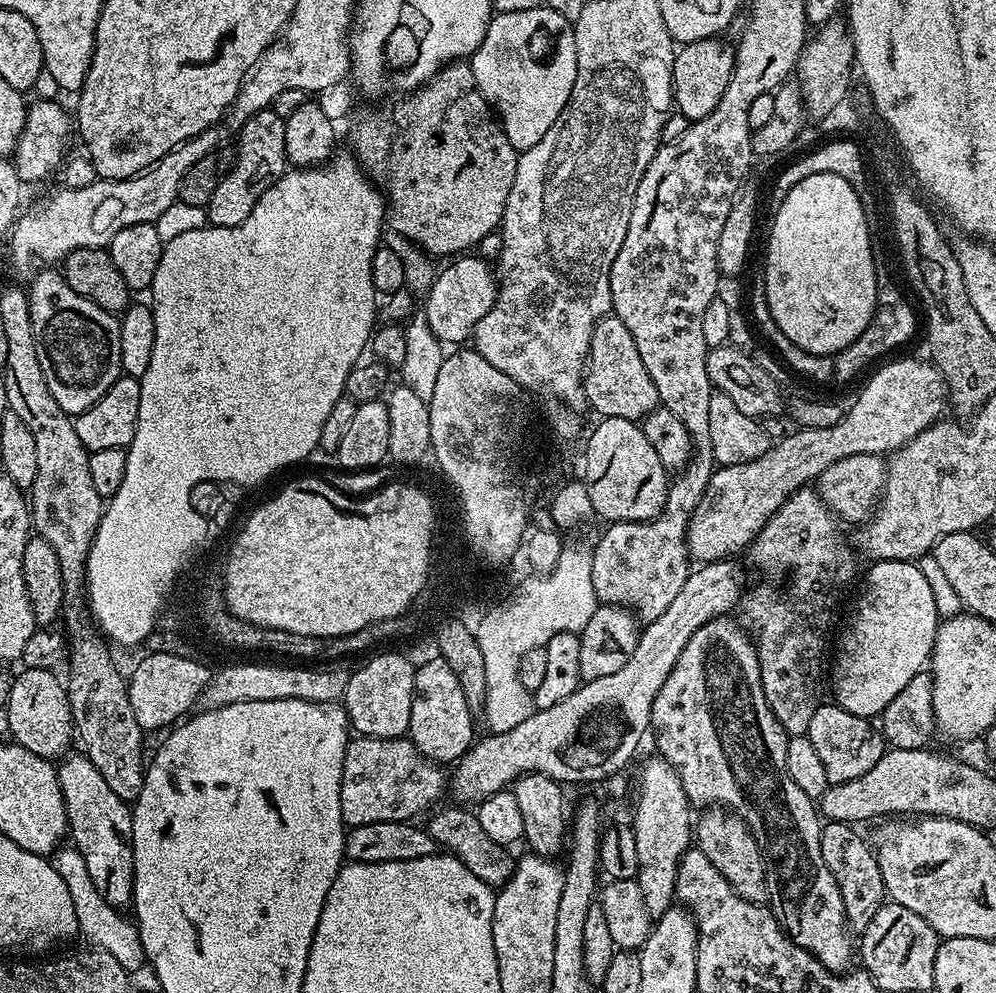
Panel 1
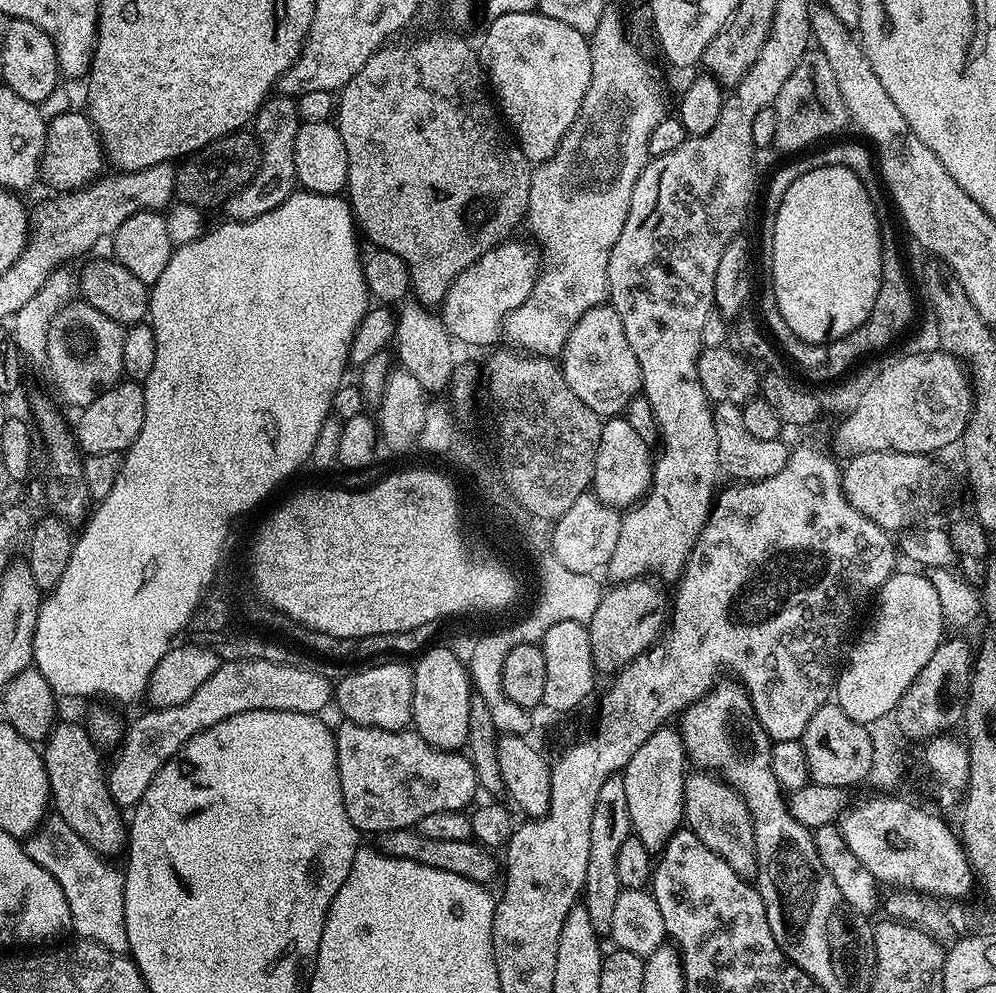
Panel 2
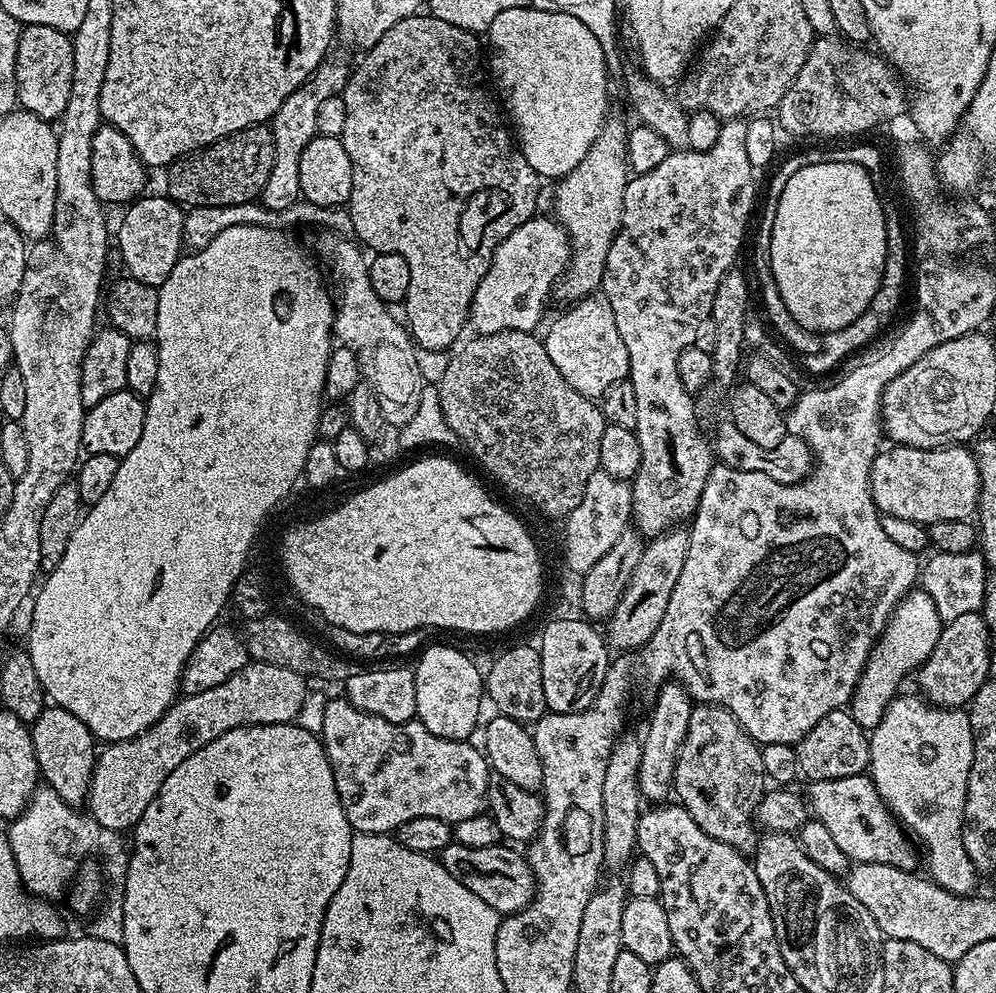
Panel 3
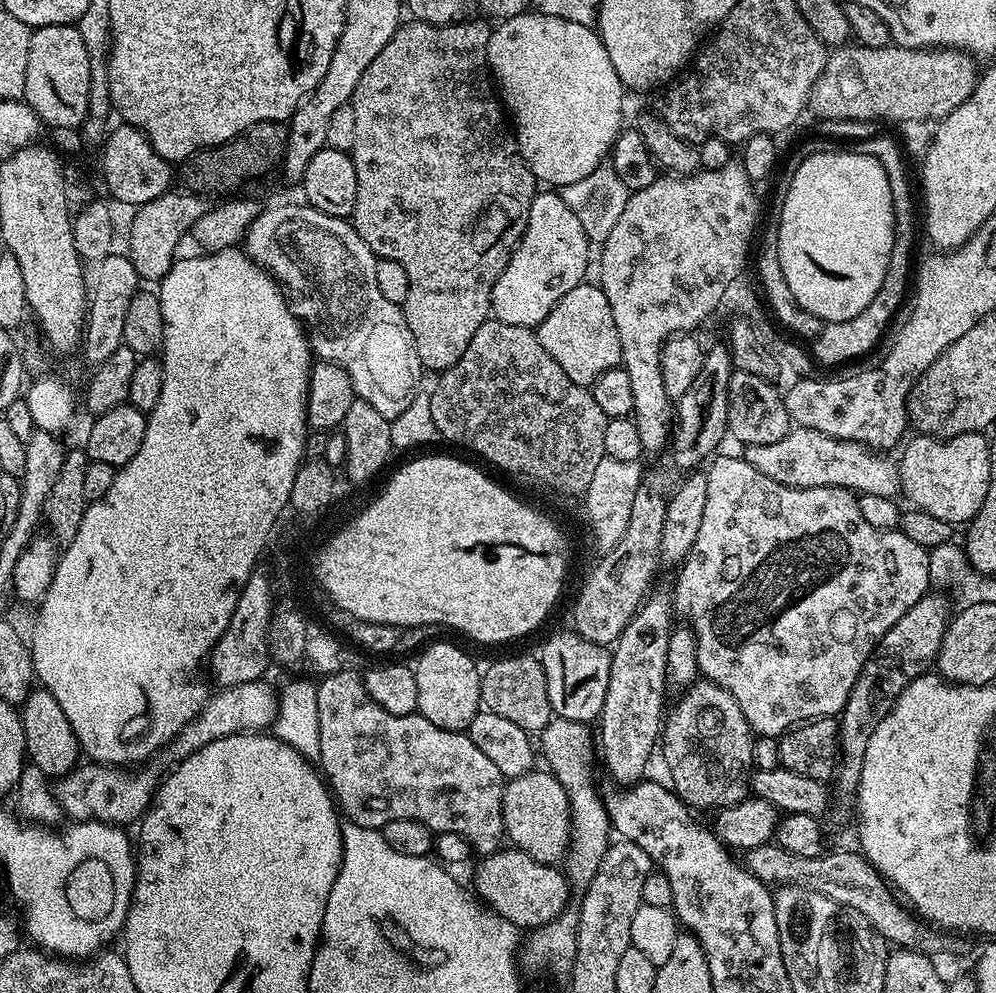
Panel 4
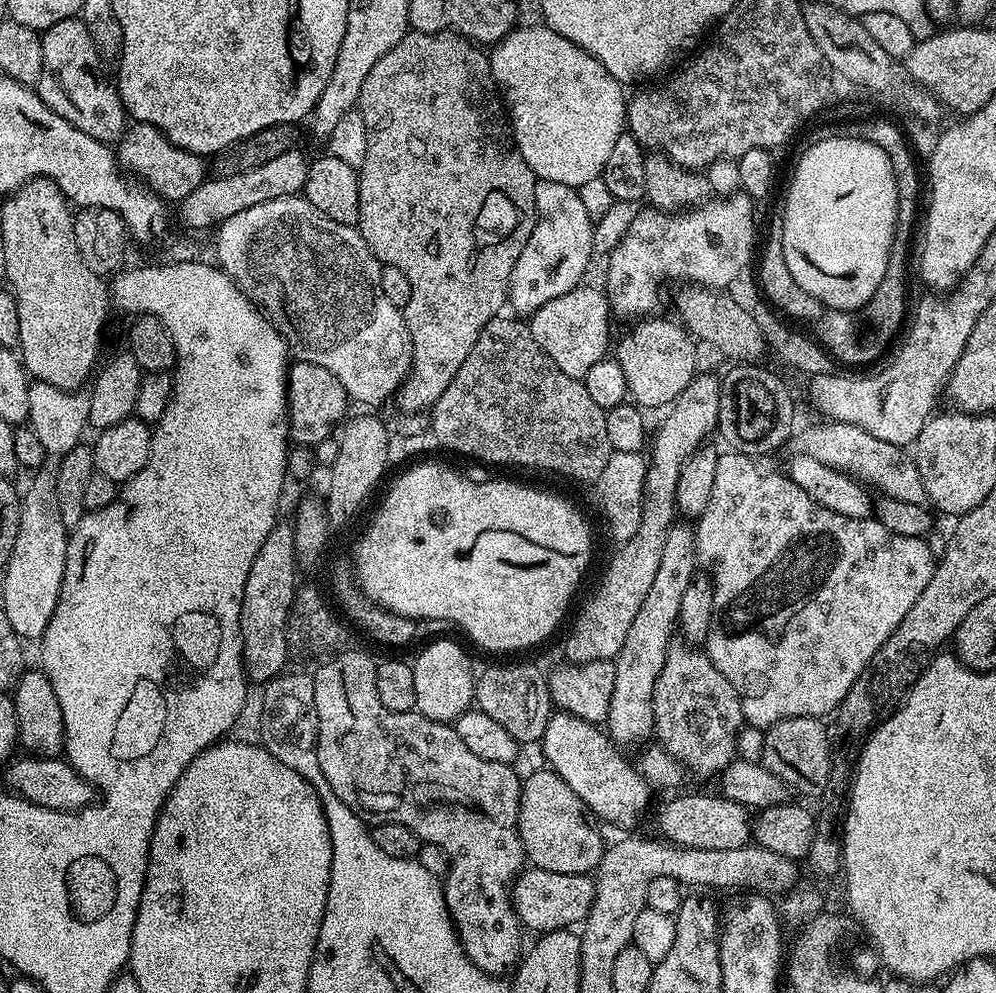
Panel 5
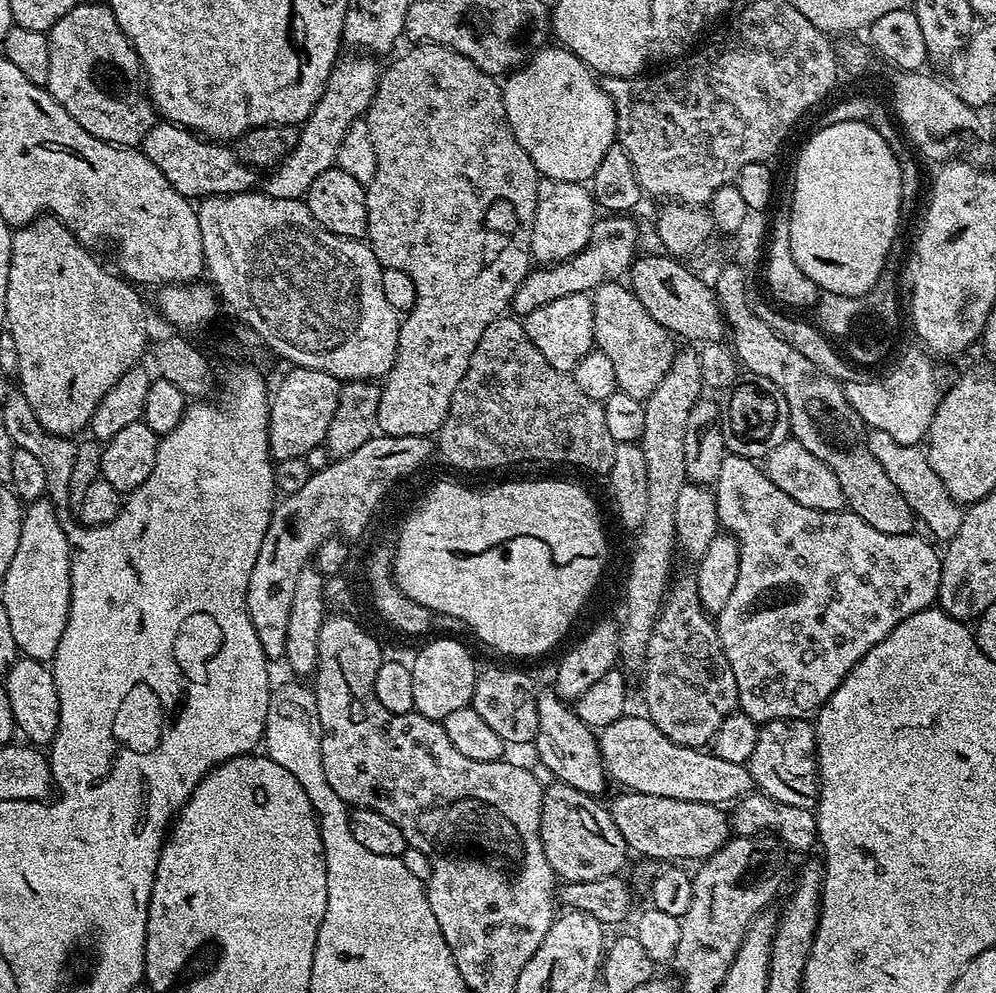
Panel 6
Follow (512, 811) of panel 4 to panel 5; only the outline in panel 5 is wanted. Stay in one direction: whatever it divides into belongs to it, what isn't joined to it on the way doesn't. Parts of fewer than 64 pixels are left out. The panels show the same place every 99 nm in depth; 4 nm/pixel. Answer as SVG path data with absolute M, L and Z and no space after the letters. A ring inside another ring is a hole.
M547 766L523 777L518 806L518 832L522 838L524 855L533 868L550 870L554 874L582 876L597 871L606 841L600 833L601 825L591 810L562 782L558 773Z

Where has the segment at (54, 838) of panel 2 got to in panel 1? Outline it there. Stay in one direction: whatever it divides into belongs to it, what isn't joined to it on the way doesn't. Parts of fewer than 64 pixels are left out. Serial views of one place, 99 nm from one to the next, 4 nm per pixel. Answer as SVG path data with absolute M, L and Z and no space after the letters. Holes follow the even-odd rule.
M74 846L67 847L61 847L55 853L54 863L73 899L81 937L86 938L91 943L89 945L97 951L106 952L117 959L118 964L130 974L136 974L142 966L145 967L146 958L135 923L129 917L127 919L122 916L124 914L119 909L107 902L92 881L90 870L80 852Z

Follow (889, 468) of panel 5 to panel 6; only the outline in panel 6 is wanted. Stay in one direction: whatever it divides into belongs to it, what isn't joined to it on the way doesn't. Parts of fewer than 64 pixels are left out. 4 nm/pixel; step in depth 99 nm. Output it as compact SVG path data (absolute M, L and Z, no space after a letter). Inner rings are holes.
M875 430L869 431L866 439L868 449L872 451L874 458L878 458L878 462L882 462L882 470L886 470L890 482L894 482L898 490L902 490L913 512L927 521L937 535L938 541L952 540L958 534L958 528L962 526L965 509L946 490L946 486L942 486L942 478L934 474L925 449L915 444L903 444L890 438L890 434Z

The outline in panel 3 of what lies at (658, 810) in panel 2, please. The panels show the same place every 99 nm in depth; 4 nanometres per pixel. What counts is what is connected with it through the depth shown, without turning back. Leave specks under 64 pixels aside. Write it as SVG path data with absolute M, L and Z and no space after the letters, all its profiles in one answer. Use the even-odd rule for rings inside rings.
M679 682L661 684L655 696L656 705L652 708L648 729L642 735L642 766L638 766L638 786L645 801L664 802L669 799L674 788L676 759L686 738L686 726L690 726L694 701Z

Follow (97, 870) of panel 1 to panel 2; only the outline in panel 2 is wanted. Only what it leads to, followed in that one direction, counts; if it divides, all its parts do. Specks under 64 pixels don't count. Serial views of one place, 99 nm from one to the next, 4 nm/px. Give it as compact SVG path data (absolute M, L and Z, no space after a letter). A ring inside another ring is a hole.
M83 723L53 724L42 744L50 800L55 815L64 819L66 825L72 827L93 850L101 854L123 853L128 842L126 820L120 817L123 816L121 808L112 801L106 764L100 761L99 751L101 749Z

